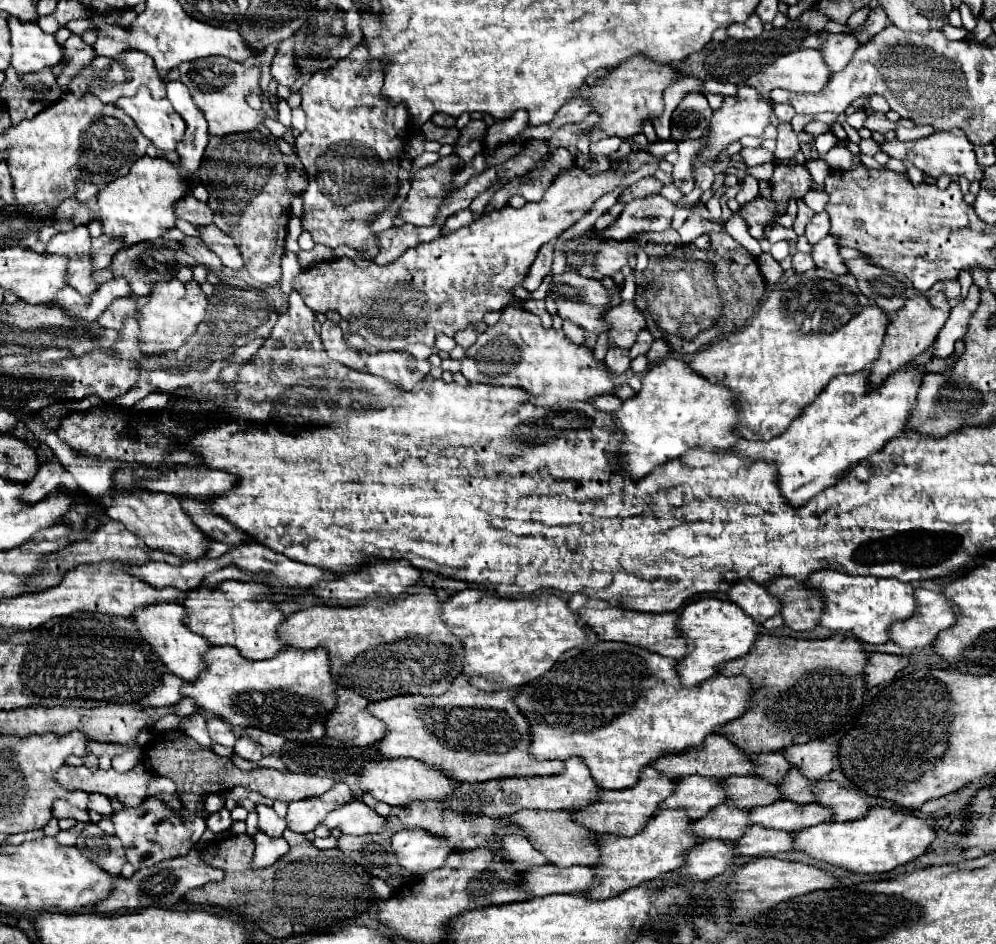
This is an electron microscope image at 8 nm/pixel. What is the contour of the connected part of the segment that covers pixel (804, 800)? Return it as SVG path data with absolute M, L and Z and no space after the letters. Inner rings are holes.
M790 770L784 780L778 784L778 790L780 790L780 796L782 800L790 800L790 802L796 802L796 804L808 804L814 800L812 796L812 780L804 778L798 770Z

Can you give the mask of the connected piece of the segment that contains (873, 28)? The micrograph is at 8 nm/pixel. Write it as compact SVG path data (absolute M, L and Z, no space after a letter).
M876 6L876 8L872 8L872 10L870 10L870 14L868 14L868 18L866 18L864 26L862 26L862 30L860 30L860 32L856 32L854 36L858 38L858 42L860 42L860 44L864 44L868 36L874 36L876 32L884 30L888 24L890 24L888 16L884 16L882 8L880 8L880 6Z

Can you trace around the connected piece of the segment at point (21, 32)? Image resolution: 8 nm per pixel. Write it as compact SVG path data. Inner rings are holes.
M14 16L8 18L10 44L12 44L12 68L16 74L38 72L46 66L56 66L62 60L62 48L54 36L40 30L38 24L20 24Z

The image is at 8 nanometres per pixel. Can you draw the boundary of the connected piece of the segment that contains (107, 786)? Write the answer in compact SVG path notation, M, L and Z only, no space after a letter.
M138 764L128 772L96 770L91 772L84 765L72 767L63 765L54 776L54 780L66 790L86 790L88 794L104 794L108 798L118 798L124 806L142 804L146 798L146 788L152 778L152 772Z

